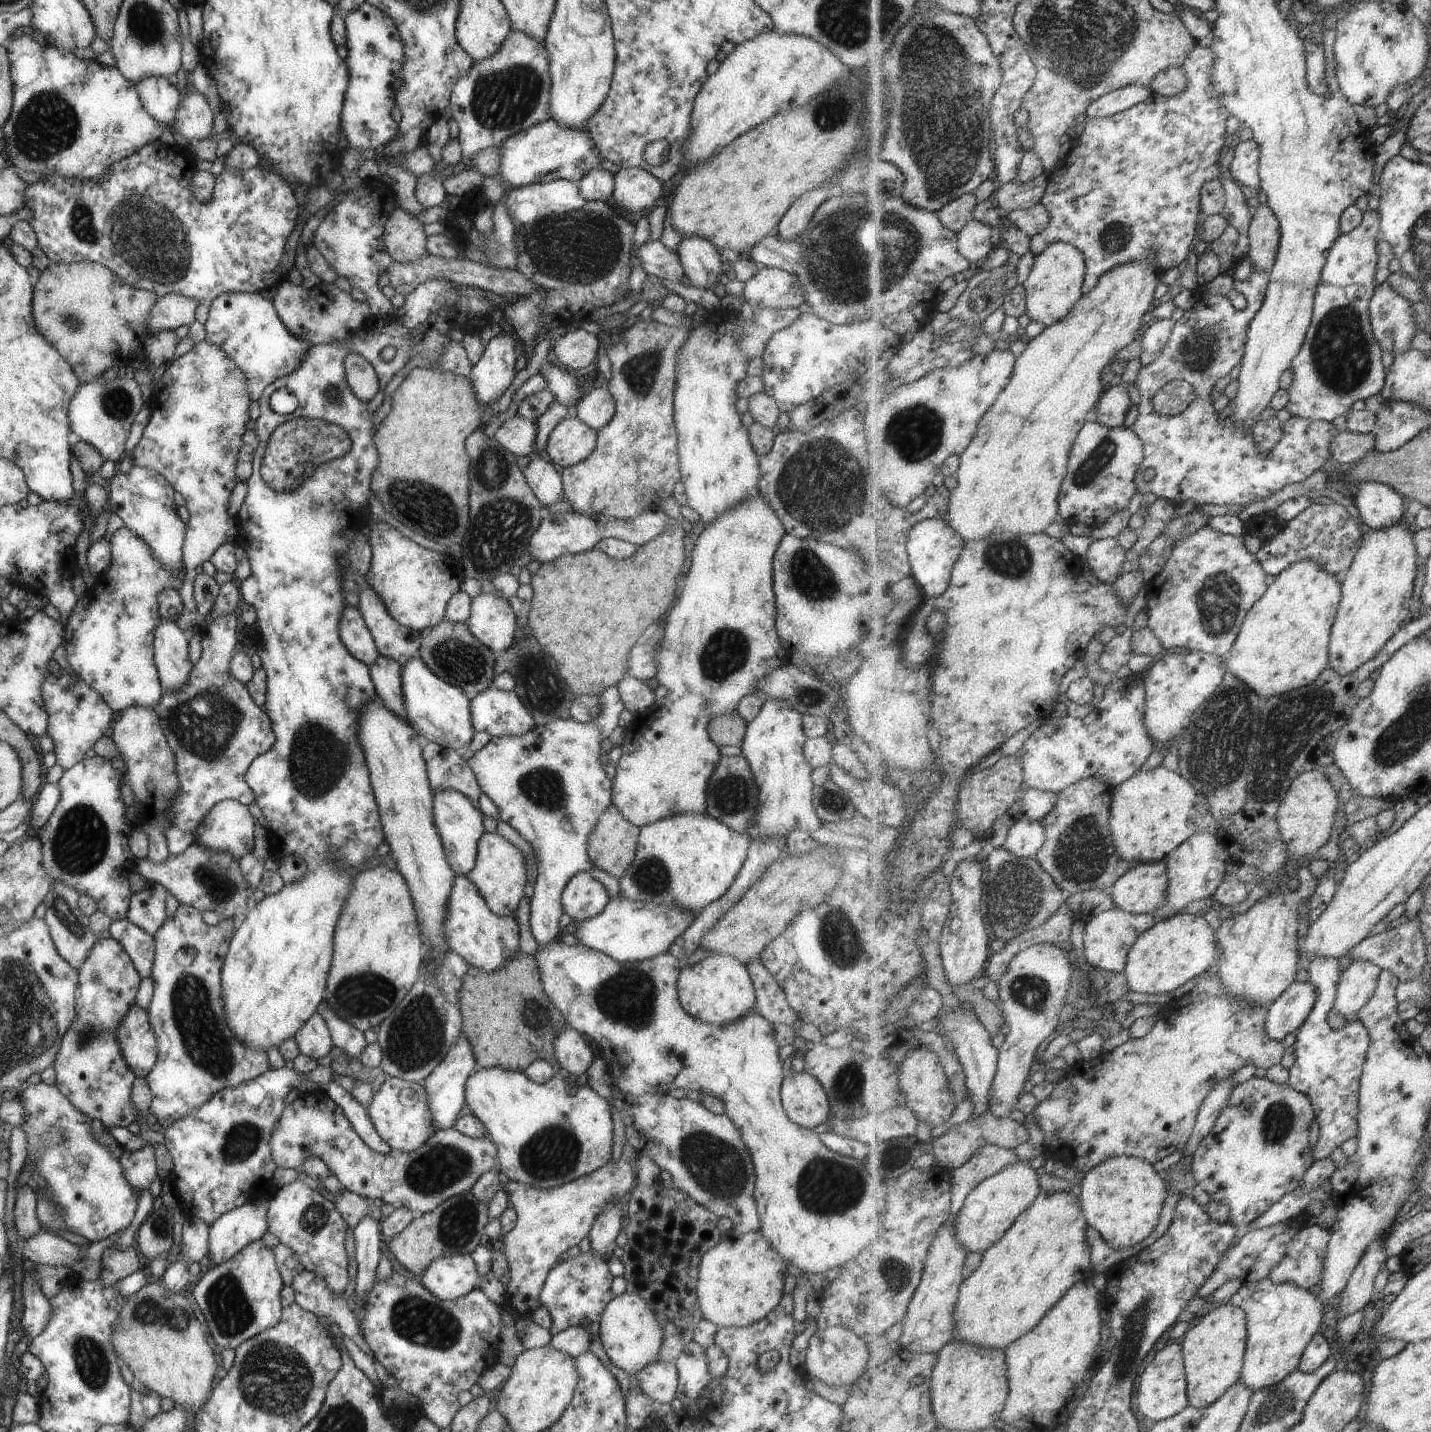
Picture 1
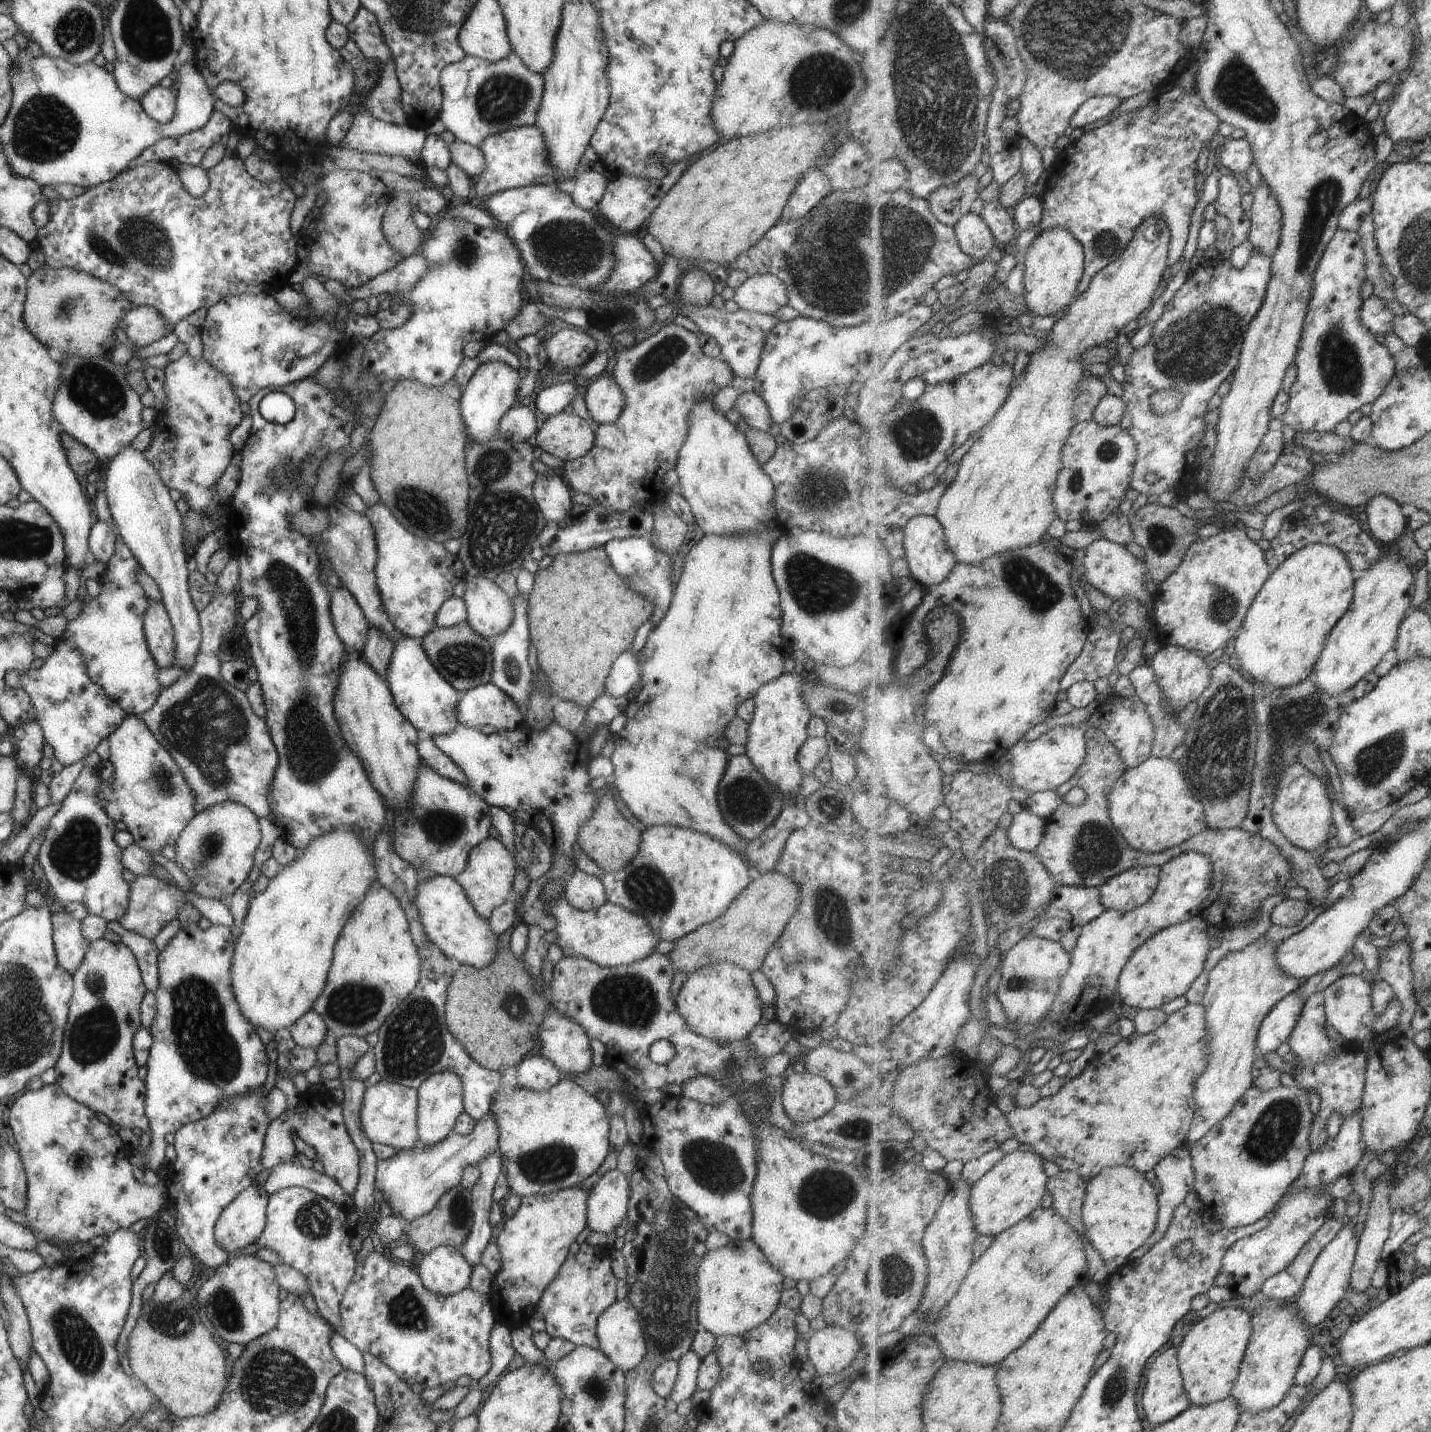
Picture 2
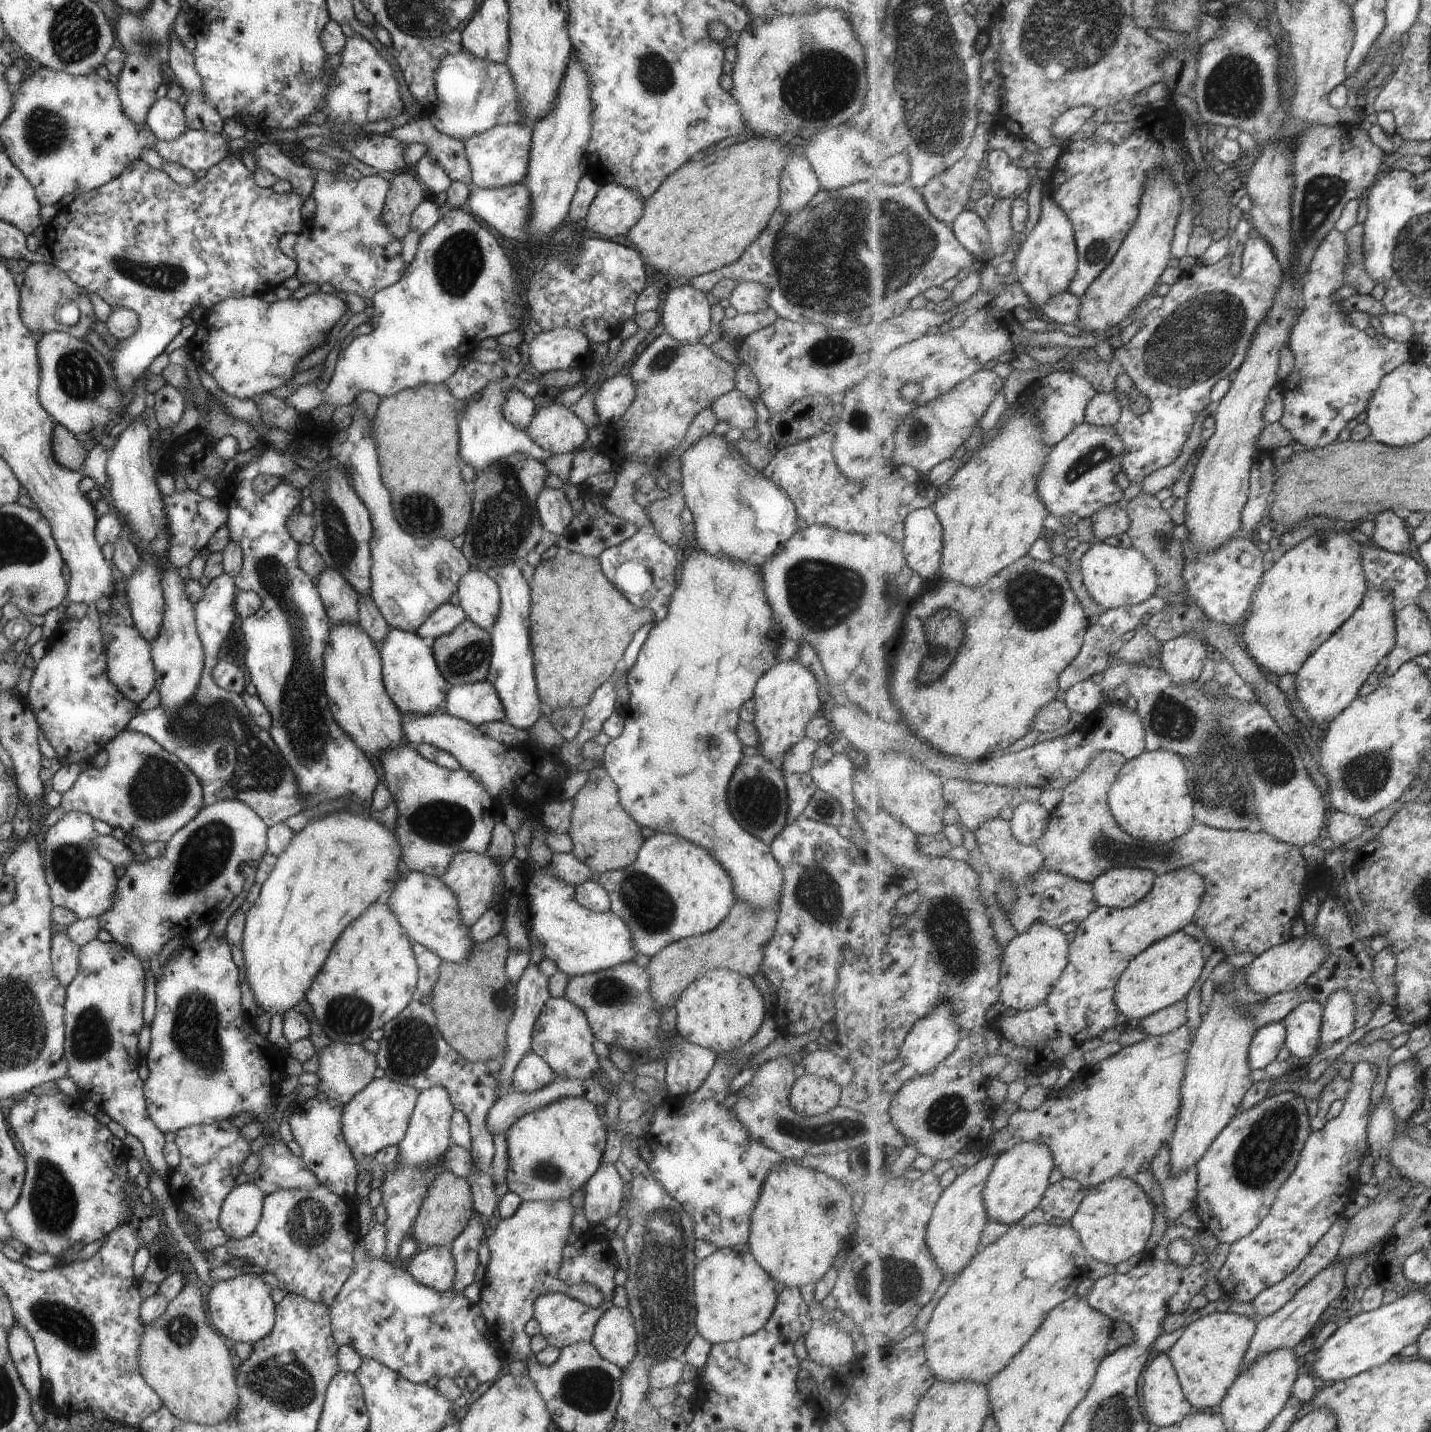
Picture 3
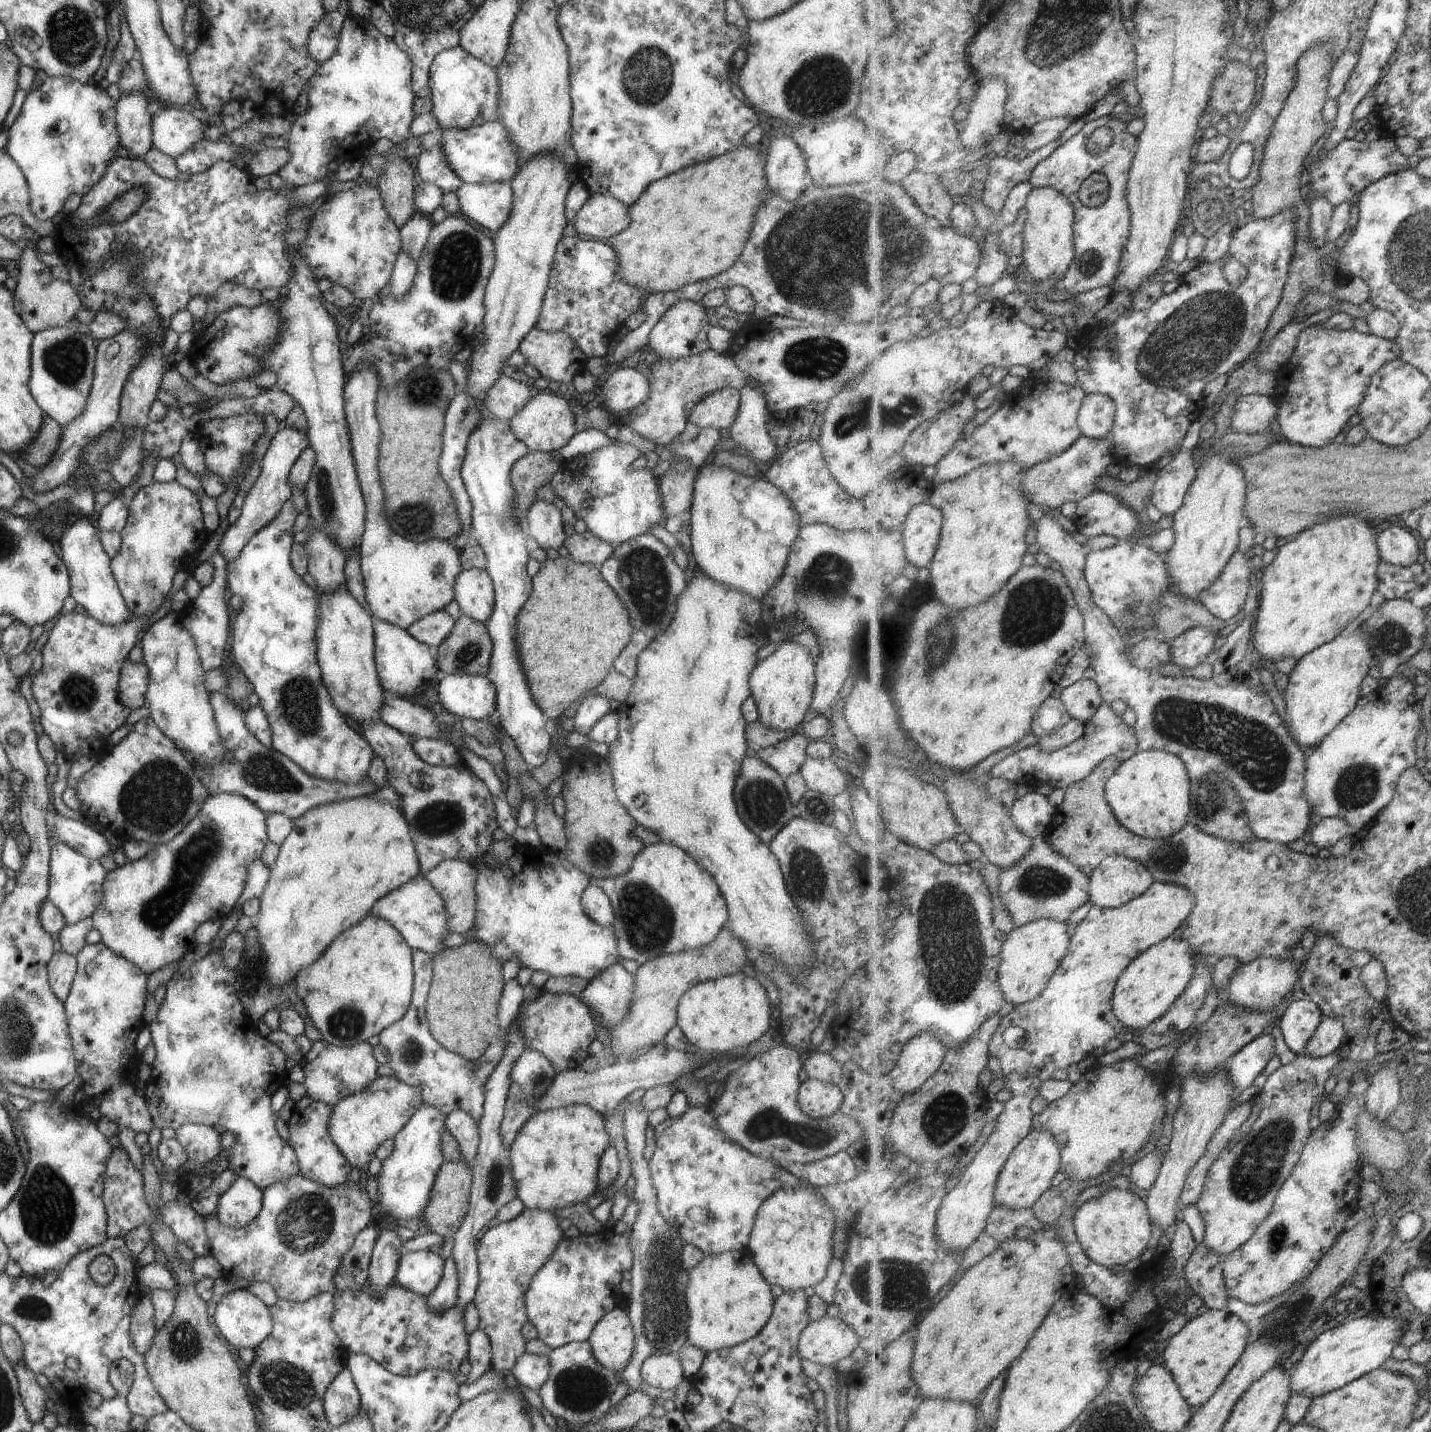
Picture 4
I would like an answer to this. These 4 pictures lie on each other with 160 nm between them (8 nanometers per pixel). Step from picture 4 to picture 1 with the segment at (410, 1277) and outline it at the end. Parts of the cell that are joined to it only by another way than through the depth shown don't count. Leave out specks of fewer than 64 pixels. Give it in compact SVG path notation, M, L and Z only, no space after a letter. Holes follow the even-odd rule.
M468 1254L437 1257L421 1274L421 1284L442 1301L450 1301L477 1288L478 1272Z

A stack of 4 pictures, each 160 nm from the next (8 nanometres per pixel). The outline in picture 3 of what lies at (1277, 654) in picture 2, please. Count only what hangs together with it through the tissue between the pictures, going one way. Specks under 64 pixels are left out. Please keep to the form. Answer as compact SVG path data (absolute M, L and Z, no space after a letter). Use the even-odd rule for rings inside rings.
M1328 532L1303 540L1276 557L1255 595L1251 615L1242 624L1248 654L1273 679L1283 674L1296 676L1312 654L1360 609L1370 589L1360 548L1353 547L1358 547L1357 540L1350 540L1347 532Z

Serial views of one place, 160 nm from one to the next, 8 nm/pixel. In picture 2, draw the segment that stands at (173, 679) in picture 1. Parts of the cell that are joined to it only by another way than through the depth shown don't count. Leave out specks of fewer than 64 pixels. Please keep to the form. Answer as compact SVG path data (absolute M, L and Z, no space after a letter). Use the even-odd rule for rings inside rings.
M148 599L148 607L142 617L145 642L147 643L155 664L158 668L171 667L174 664L174 634L167 611L161 602Z

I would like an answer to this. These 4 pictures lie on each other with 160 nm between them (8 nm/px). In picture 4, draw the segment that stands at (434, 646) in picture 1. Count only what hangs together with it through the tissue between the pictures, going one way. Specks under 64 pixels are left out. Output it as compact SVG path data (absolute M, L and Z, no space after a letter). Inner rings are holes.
M461 614L454 621L450 633L437 645L436 666L447 675L457 673L485 675L488 671L491 649L492 644L486 624Z

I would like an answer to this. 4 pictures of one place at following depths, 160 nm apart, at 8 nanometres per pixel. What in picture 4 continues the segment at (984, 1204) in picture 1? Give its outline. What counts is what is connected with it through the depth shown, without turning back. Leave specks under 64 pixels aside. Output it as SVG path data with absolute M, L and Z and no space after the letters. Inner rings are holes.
M1031 1131L1011 1153L1001 1169L995 1193L995 1202L1008 1209L1030 1209L1047 1193L1053 1178L1061 1171L1062 1156L1060 1146L1050 1132Z

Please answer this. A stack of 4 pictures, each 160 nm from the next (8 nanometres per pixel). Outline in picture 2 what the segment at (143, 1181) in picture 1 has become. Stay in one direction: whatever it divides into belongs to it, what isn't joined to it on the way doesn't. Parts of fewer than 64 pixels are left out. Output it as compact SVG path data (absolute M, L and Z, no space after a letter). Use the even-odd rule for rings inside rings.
M190 923L185 928L180 928L175 935L168 940L167 944L156 956L156 965L158 968L158 985L154 990L155 997L155 1013L154 1018L151 1020L150 1026L148 1026L149 1035L153 1039L151 1046L148 1048L148 1059L146 1060L146 1076L144 1080L144 1113L148 1120L148 1125L151 1133L150 1142L142 1153L138 1153L136 1150L132 1150L131 1156L129 1156L132 1167L138 1168L142 1172L144 1170L157 1171L162 1165L165 1165L164 1154L166 1149L166 1143L163 1136L167 1132L174 1133L180 1126L185 1123L196 1121L203 1118L209 1111L214 1109L217 1103L223 1102L225 1099L244 1095L251 1092L257 1087L261 1087L265 1082L265 1076L267 1076L268 1059L265 1055L265 1045L261 1043L259 1037L255 1033L254 1026L251 1026L249 1022L242 1017L239 1012L237 1001L234 1000L232 993L232 986L230 985L230 962L234 951L234 938L231 936L229 927L210 925L207 929L199 929L197 923Z

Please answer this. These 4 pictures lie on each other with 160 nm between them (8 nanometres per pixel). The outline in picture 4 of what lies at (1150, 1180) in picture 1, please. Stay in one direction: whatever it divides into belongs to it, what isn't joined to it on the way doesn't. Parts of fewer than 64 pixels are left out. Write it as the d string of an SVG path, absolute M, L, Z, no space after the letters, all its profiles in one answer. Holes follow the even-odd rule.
M1112 1188L1083 1203L1074 1218L1078 1241L1088 1257L1108 1269L1123 1266L1147 1250L1153 1230L1151 1221L1145 1200L1127 1189L1119 1188Z

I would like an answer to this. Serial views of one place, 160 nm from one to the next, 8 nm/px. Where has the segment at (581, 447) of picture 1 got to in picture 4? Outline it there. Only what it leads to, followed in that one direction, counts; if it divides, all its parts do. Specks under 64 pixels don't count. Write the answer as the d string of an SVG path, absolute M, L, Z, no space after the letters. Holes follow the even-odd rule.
M543 391L533 396L507 422L515 438L523 442L531 451L554 452L559 447L565 446L576 433L574 416L569 410L569 404L565 396L556 396L555 392Z

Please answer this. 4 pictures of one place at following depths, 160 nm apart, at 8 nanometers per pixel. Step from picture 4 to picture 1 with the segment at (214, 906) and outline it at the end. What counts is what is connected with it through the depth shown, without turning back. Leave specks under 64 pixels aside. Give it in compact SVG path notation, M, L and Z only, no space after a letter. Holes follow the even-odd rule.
M225 799L213 805L194 830L194 840L202 847L217 851L227 851L232 857L241 858L253 850L253 826L256 820L251 817L246 806ZM145 883L143 890L130 896L125 918L152 935L166 919L165 897L168 895L168 890L161 885Z

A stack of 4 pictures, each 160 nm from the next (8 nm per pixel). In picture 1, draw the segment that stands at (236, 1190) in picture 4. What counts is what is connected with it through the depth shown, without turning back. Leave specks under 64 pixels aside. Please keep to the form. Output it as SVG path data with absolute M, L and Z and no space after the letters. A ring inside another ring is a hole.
M262 1193L247 1200L209 1225L207 1257L210 1266L229 1260L248 1242L261 1239L267 1228L267 1197Z

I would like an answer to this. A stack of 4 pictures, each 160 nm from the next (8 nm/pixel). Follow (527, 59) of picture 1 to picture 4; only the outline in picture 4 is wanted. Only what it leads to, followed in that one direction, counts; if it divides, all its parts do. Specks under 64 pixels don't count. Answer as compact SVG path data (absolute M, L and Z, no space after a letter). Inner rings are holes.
M459 45L442 50L433 59L428 70L432 109L441 129L468 129L484 122L496 120L498 105L498 78L494 69Z

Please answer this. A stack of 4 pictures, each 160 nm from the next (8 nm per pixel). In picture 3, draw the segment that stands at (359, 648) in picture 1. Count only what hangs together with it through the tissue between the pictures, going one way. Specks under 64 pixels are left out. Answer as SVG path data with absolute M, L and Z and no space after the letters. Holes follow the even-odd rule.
M325 565L317 575L316 588L331 624L358 620L358 594L337 570Z

